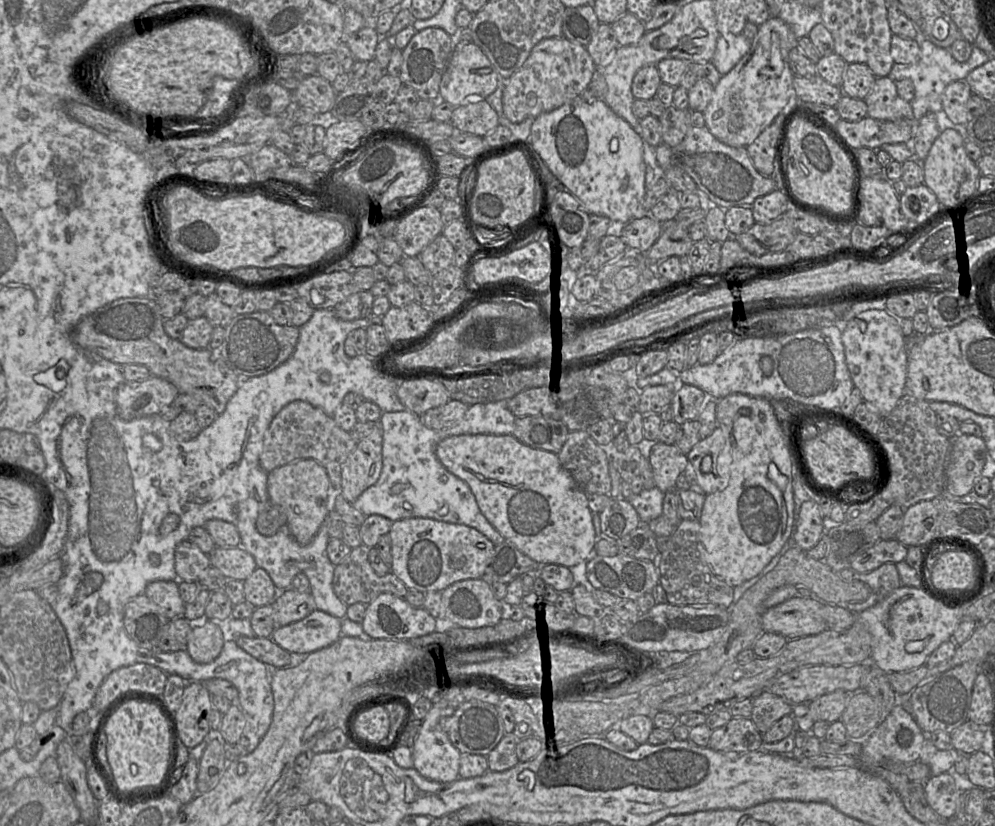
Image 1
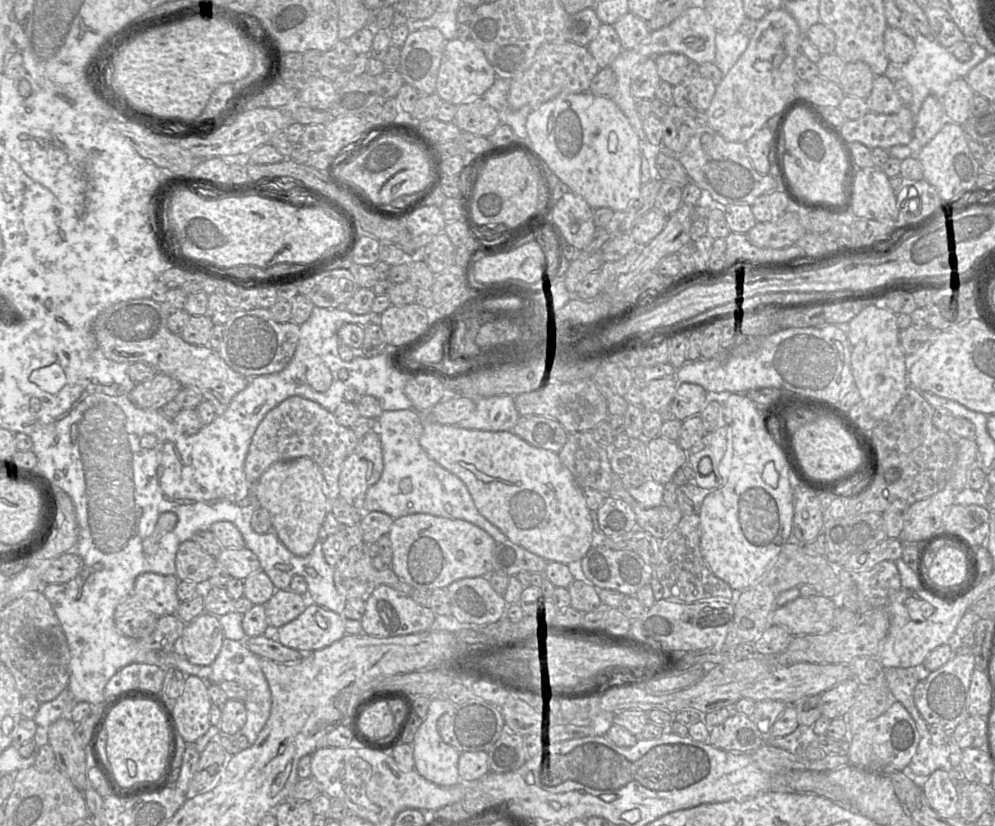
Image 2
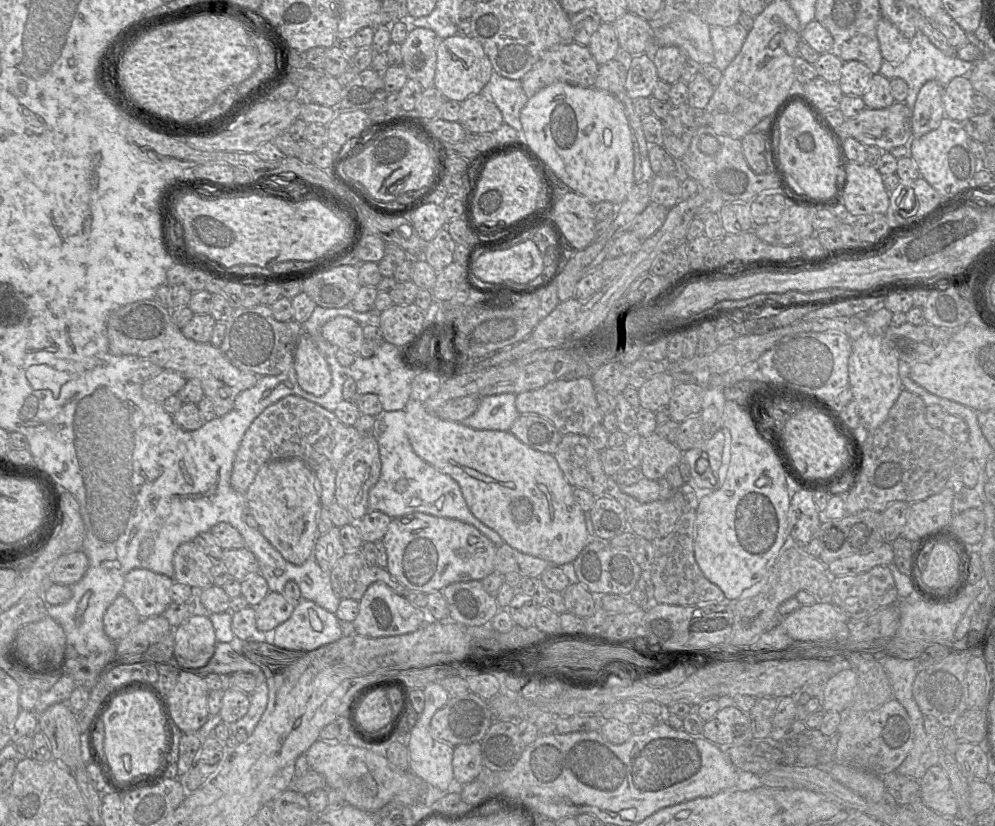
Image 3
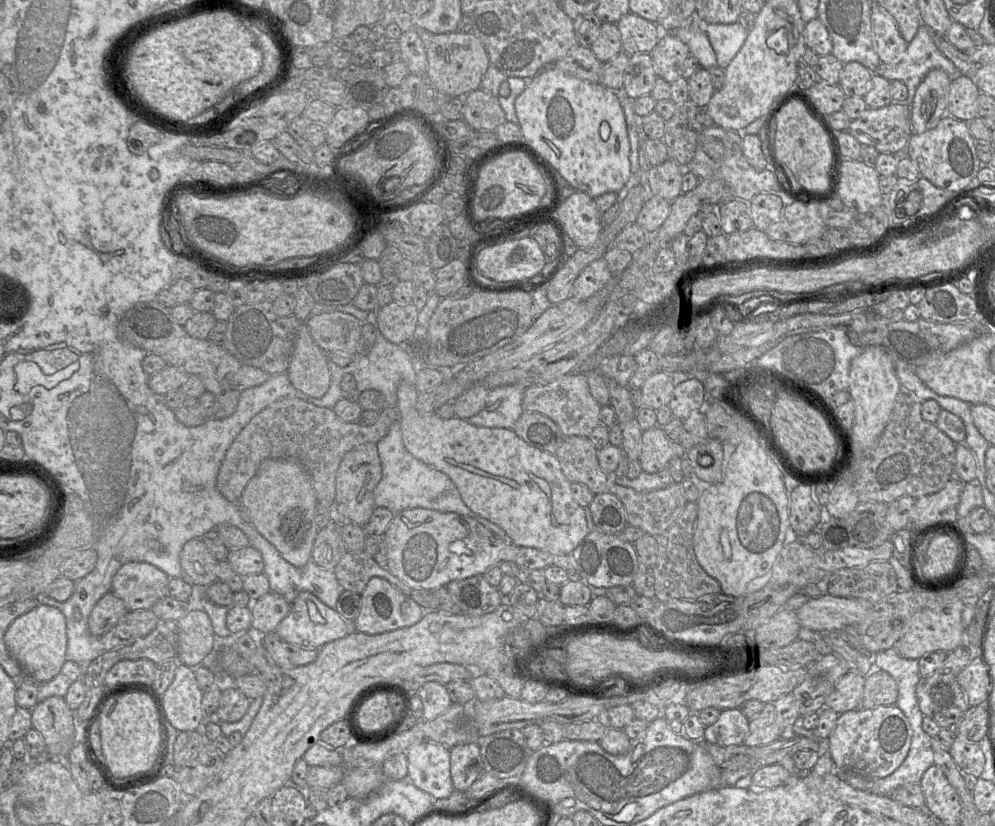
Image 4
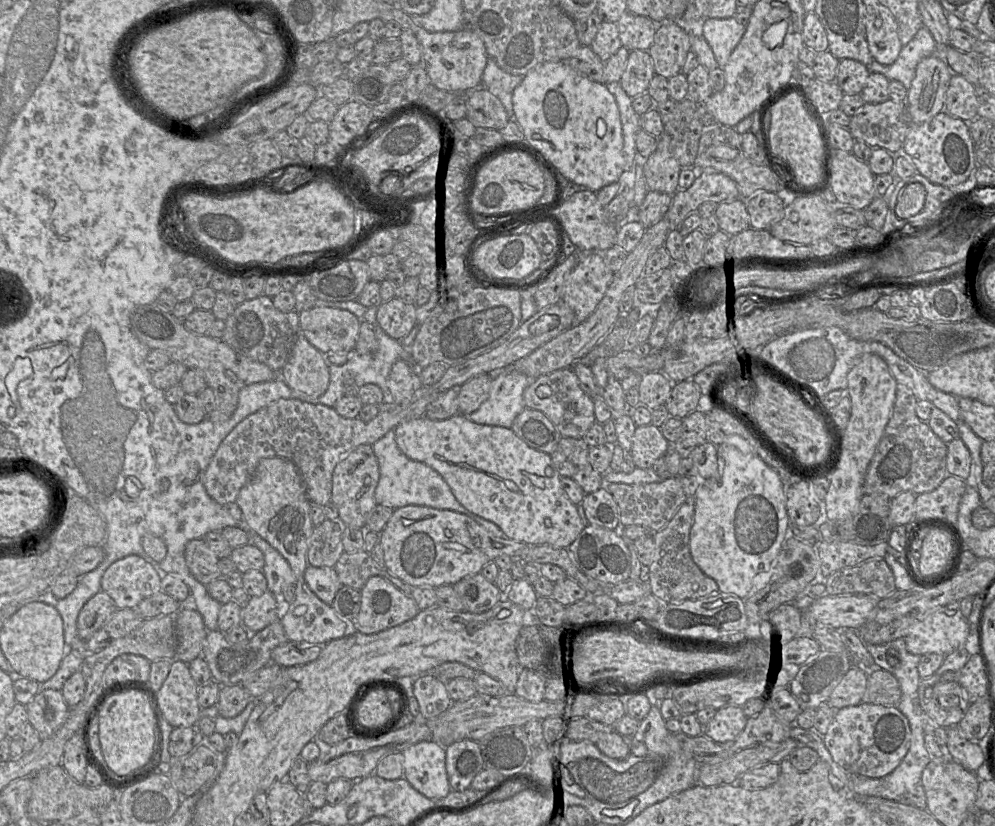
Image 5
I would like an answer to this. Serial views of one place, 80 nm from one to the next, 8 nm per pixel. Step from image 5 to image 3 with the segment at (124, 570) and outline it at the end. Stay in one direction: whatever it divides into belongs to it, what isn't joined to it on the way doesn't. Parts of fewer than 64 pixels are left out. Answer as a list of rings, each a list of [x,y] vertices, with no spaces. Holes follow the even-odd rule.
[[[135,568],[125,575],[121,594],[133,604],[141,618],[158,616],[162,615],[172,602],[170,588],[173,582],[173,578],[166,575],[158,574],[145,568]]]

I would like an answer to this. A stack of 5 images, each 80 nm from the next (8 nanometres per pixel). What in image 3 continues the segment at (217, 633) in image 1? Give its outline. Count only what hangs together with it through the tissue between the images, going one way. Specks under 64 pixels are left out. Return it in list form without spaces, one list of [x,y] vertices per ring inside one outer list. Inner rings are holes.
[[[194,613],[176,628],[175,660],[199,666],[212,655],[218,639],[208,615]]]

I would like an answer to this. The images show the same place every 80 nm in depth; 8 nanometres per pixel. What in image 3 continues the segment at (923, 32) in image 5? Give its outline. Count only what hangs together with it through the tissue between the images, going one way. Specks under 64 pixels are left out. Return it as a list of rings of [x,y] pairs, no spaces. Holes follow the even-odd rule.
[[[917,31],[914,38],[910,40],[910,45],[911,51],[903,62],[893,64],[887,60],[883,60],[879,73],[889,80],[901,78],[906,81],[908,95],[904,103],[911,111],[914,108],[920,89],[926,82],[938,81],[941,85],[946,86],[955,77],[968,75],[973,68],[973,62],[962,60],[957,56],[946,55],[920,31]]]

